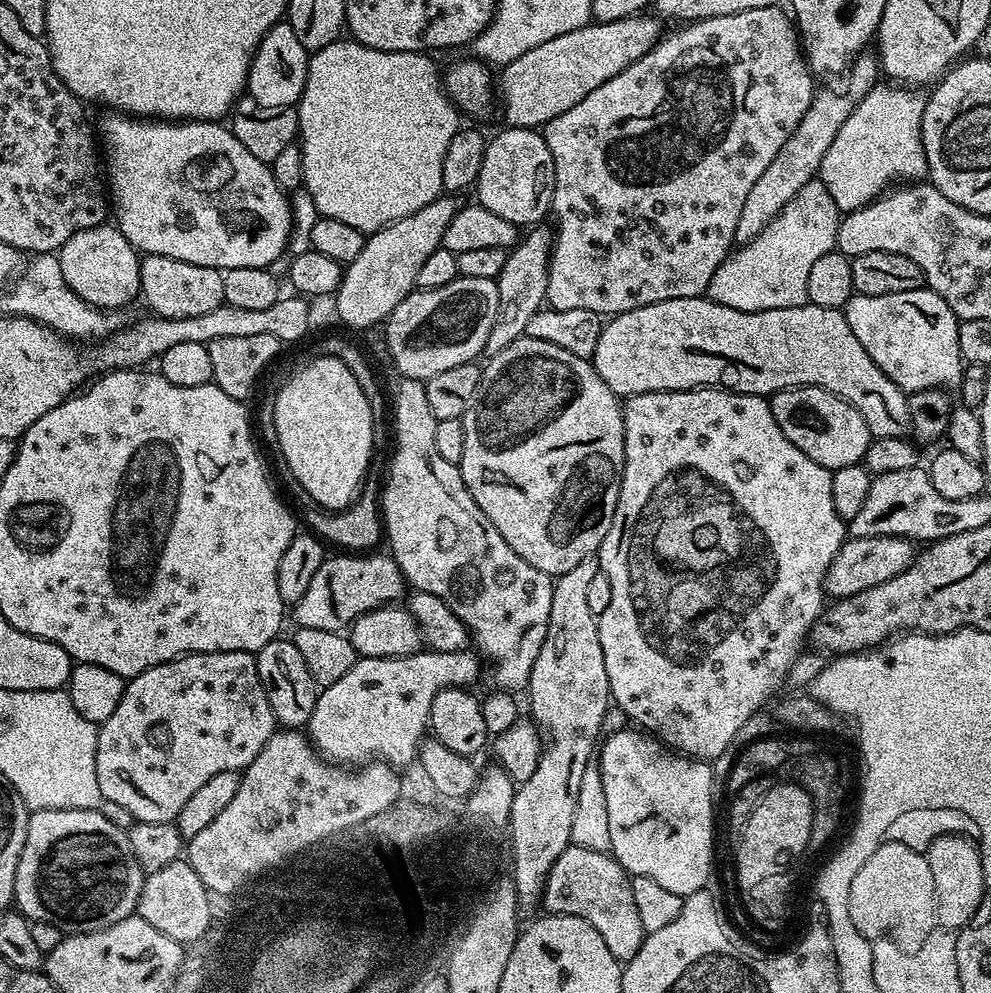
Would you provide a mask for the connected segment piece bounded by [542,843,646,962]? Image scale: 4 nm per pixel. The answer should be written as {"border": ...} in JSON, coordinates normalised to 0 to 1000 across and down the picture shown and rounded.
{"border":[[[574,849],[572,854],[565,855],[563,864],[552,875],[551,881],[549,902],[547,898],[550,919],[582,922],[595,928],[595,933],[607,941],[607,949],[612,949],[622,967],[633,969],[644,961],[652,940],[644,915],[640,913],[637,885],[621,862]]]}

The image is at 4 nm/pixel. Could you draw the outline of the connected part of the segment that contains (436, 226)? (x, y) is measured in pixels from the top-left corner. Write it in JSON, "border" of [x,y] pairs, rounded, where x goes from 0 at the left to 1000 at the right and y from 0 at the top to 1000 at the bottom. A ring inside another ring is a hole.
{"border":[[[445,195],[438,203],[426,207],[426,211],[418,211],[418,216],[410,216],[410,220],[388,226],[368,241],[365,256],[346,271],[343,289],[337,295],[339,314],[349,329],[386,327],[402,304],[417,294],[426,264],[447,247],[450,228],[454,228],[462,208],[460,201],[459,196]]]}

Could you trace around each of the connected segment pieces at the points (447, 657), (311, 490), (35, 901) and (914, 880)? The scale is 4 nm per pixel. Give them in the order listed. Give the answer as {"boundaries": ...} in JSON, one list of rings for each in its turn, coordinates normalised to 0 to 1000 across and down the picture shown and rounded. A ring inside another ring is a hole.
{"boundaries":[[[[425,655],[406,663],[363,663],[359,670],[320,700],[319,710],[309,730],[316,753],[340,771],[366,771],[383,766],[397,771],[421,764],[424,750],[433,736],[432,720],[438,703],[448,693],[476,691],[484,681],[485,662],[479,656],[438,657]]],[[[323,356],[320,363],[315,363],[304,375],[299,375],[283,391],[283,396],[279,399],[279,404],[274,407],[274,427],[279,430],[279,443],[283,446],[283,455],[287,458],[287,463],[291,466],[291,471],[295,474],[295,479],[307,490],[307,495],[316,504],[316,509],[327,514],[342,514],[351,511],[359,503],[369,480],[372,478],[371,466],[375,463],[375,410],[373,405],[369,405],[369,397],[365,397],[365,389],[361,389],[361,381],[353,377],[353,373],[344,363],[330,356]]],[[[95,814],[91,816],[38,816],[28,823],[26,848],[22,852],[22,860],[18,864],[18,880],[14,884],[14,910],[20,921],[27,922],[29,927],[50,928],[50,933],[59,933],[62,940],[98,939],[123,928],[140,915],[146,881],[145,873],[141,871],[139,864],[135,864],[135,856],[131,852],[128,837],[115,832],[115,828],[111,828],[111,824],[104,822],[100,816]]],[[[884,852],[874,862],[874,866],[866,872],[866,876],[856,888],[852,918],[856,922],[858,933],[872,949],[896,949],[900,953],[910,953],[910,957],[924,957],[932,947],[934,939],[938,937],[938,933],[957,933],[957,931],[949,931],[949,914],[940,910],[940,884],[934,870],[924,860],[916,858],[910,852]],[[896,935],[902,935],[906,939],[886,941]]]]}

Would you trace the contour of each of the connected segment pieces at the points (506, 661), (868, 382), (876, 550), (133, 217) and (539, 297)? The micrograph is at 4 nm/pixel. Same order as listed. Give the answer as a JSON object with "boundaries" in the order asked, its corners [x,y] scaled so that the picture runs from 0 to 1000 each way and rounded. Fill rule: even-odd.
{"boundaries":[[[[405,382],[403,386],[404,388],[400,391],[400,408],[397,411],[395,408],[394,411],[394,415],[400,418],[400,456],[397,457],[396,468],[392,471],[392,484],[386,484],[385,487],[385,523],[390,533],[390,548],[392,544],[393,550],[396,551],[394,559],[404,572],[409,585],[419,595],[438,598],[438,602],[446,602],[446,606],[450,606],[450,610],[454,610],[456,617],[470,629],[479,656],[490,665],[492,661],[493,667],[496,668],[496,685],[501,688],[497,690],[511,697],[524,698],[524,693],[526,696],[533,692],[535,675],[539,671],[539,665],[543,663],[543,657],[547,655],[547,647],[551,642],[551,634],[555,626],[558,581],[553,580],[547,574],[539,574],[539,570],[535,570],[535,566],[531,566],[531,562],[523,562],[523,558],[519,558],[519,554],[515,554],[511,542],[507,542],[507,538],[503,538],[498,526],[494,526],[494,522],[490,522],[490,518],[486,518],[482,506],[478,506],[474,493],[469,489],[468,483],[464,479],[463,470],[450,465],[450,461],[446,461],[446,457],[442,457],[442,452],[438,446],[438,433],[441,423],[434,413],[434,404],[430,401],[427,386],[423,383],[410,382]]],[[[713,297],[701,298],[700,300],[676,300],[672,304],[660,304],[656,308],[648,308],[635,314],[626,314],[623,318],[617,319],[606,329],[603,348],[599,348],[596,365],[601,376],[607,381],[607,385],[612,385],[612,389],[616,389],[616,393],[623,401],[633,401],[653,395],[695,395],[697,391],[734,391],[737,395],[748,395],[754,399],[777,401],[781,396],[794,391],[832,391],[838,397],[842,397],[858,409],[862,409],[866,413],[866,417],[870,417],[876,435],[881,441],[886,439],[890,441],[915,440],[920,430],[918,409],[916,408],[917,396],[911,395],[902,385],[898,385],[898,381],[894,381],[894,377],[890,377],[890,373],[886,373],[886,365],[882,365],[882,361],[878,361],[878,356],[874,356],[870,344],[866,344],[862,332],[858,332],[858,324],[854,324],[851,313],[846,310],[830,310],[824,306],[814,305],[809,308],[793,308],[792,310],[754,314],[753,312],[745,312],[741,308],[728,306],[725,302],[716,302]]],[[[860,540],[853,543],[852,549],[838,566],[831,579],[831,595],[844,604],[853,604],[878,590],[890,590],[902,578],[910,578],[923,566],[926,552],[923,547],[909,540]]],[[[109,115],[101,129],[99,125],[99,141],[103,146],[107,181],[115,194],[116,229],[142,255],[163,256],[168,260],[196,264],[196,268],[223,272],[240,268],[270,270],[286,256],[295,234],[292,194],[281,187],[273,168],[256,159],[240,143],[233,128],[213,121],[175,123]]],[[[537,228],[528,235],[521,249],[513,254],[511,268],[507,268],[499,284],[503,288],[503,308],[505,314],[498,316],[498,328],[494,328],[494,340],[490,340],[487,358],[495,361],[502,359],[511,348],[515,348],[525,338],[532,335],[535,320],[550,309],[553,301],[553,262],[557,258],[559,234],[556,229]]]]}

